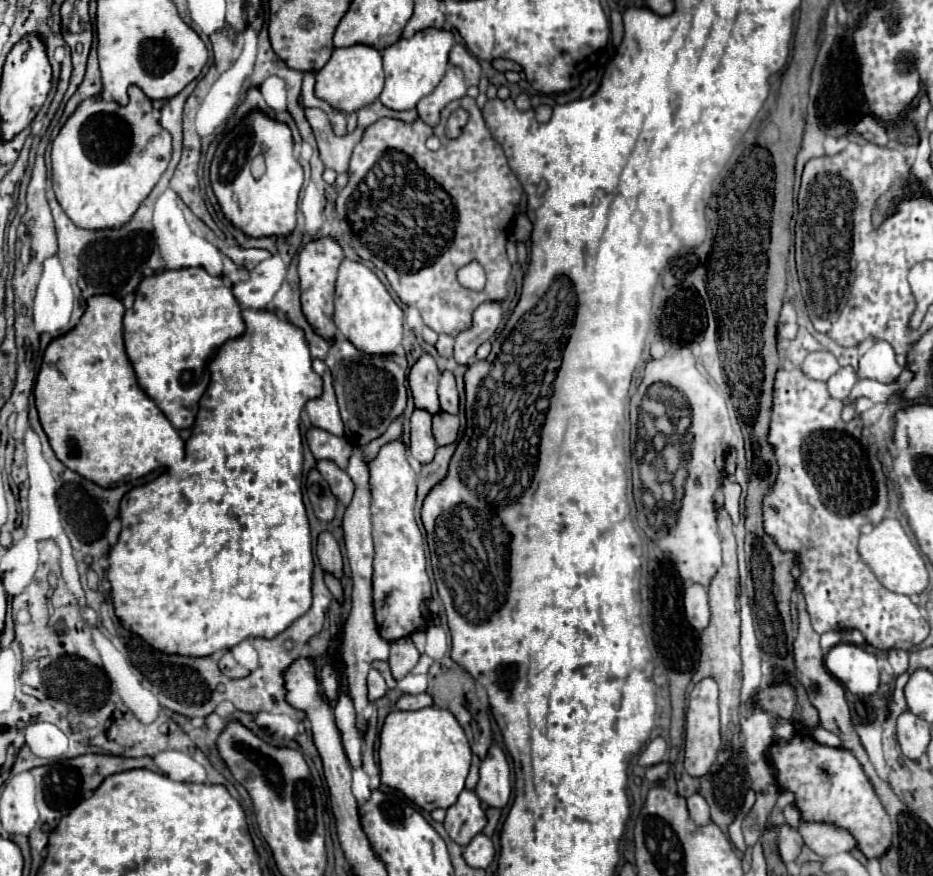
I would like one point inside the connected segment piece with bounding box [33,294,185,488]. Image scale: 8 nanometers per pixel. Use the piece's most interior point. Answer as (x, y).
(100, 424)

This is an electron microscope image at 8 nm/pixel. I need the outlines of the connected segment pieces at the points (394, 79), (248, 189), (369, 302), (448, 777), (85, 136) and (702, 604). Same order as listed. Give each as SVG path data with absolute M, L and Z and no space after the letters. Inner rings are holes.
M421 30L413 38L405 40L401 38L393 46L385 48L381 52L383 58L383 70L385 70L385 88L379 96L381 104L391 110L411 110L417 106L417 102L431 94L435 86L441 82L447 70L447 56L453 48L453 34L449 30Z
M249 112L235 130L219 142L211 162L211 186L221 212L243 234L253 238L289 236L295 228L303 168L293 158L293 138L287 124L267 118L263 112ZM257 154L265 156L265 174L261 180L255 180L249 170Z
M345 258L335 288L335 326L343 338L365 350L365 354L393 354L401 344L403 310L365 264Z
M429 706L423 710L415 710L415 712L395 710L385 718L379 742L381 742L379 744L381 784L403 792L411 802L415 802L419 808L423 808L427 812L433 812L435 808L447 810L457 800L459 792L465 786L465 778L469 774L471 748L465 738L465 732L461 730L459 722L455 720L455 716L449 710L437 708L437 706Z
M129 86L129 102L125 106L113 100L89 98L81 102L77 110L67 118L57 138L53 140L51 150L53 190L65 214L79 228L121 228L125 222L129 222L139 204L149 196L153 186L159 182L161 174L167 170L169 158L171 134L159 124L151 98L147 98L139 86Z
M691 584L685 588L683 594L683 608L685 608L685 618L689 624L701 632L709 624L709 600L707 600L707 588L701 584Z

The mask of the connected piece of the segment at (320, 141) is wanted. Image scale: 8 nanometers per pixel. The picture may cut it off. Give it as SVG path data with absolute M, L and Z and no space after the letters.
M303 108L303 110L305 110L307 122L313 128L321 162L327 168L335 170L337 174L347 172L351 152L353 152L355 144L361 140L363 128L355 128L355 132L345 134L345 136L339 138L339 136L333 134L329 118L327 118L327 114L323 110L319 110L319 108Z

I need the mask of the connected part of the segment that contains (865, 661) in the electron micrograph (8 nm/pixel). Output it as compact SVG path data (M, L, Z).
M837 644L835 648L829 650L829 654L825 658L825 664L827 664L829 672L849 692L853 692L859 698L871 696L877 690L877 686L879 686L879 664L877 664L877 658L873 654L869 654L867 650L863 650L861 646L857 646L857 644Z

